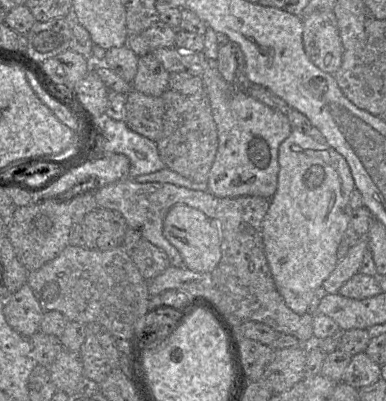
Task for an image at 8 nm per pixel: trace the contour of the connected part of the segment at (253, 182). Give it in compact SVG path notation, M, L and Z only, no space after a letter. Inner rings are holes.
M207 28L204 34L205 69L201 76L204 90L209 98L212 116L217 127L218 148L207 180L207 190L217 197L258 196L271 199L277 189L279 163L278 149L290 135L293 127L287 115L270 108L251 97L244 88L226 82L221 76L216 58L218 54L217 33Z

